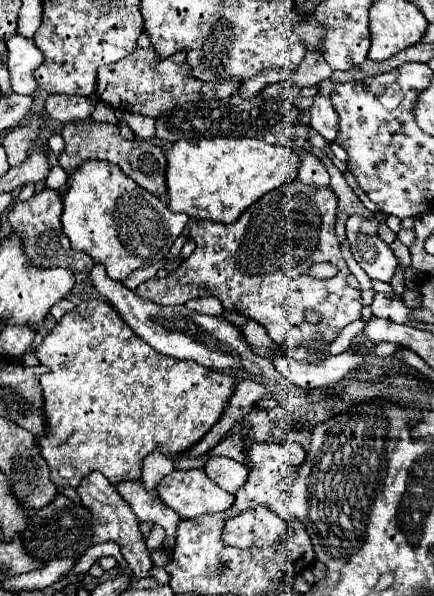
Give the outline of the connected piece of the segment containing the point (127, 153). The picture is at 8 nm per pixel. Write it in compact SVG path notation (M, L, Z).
M90 119L66 125L62 137L66 139L66 151L60 155L60 165L64 167L64 171L70 173L78 163L82 163L86 159L104 159L104 161L116 163L140 187L148 189L150 193L156 193L158 197L164 195L166 157L158 145L144 141L144 139L132 139L132 141L124 139L116 125L98 123L98 121L90 121Z

